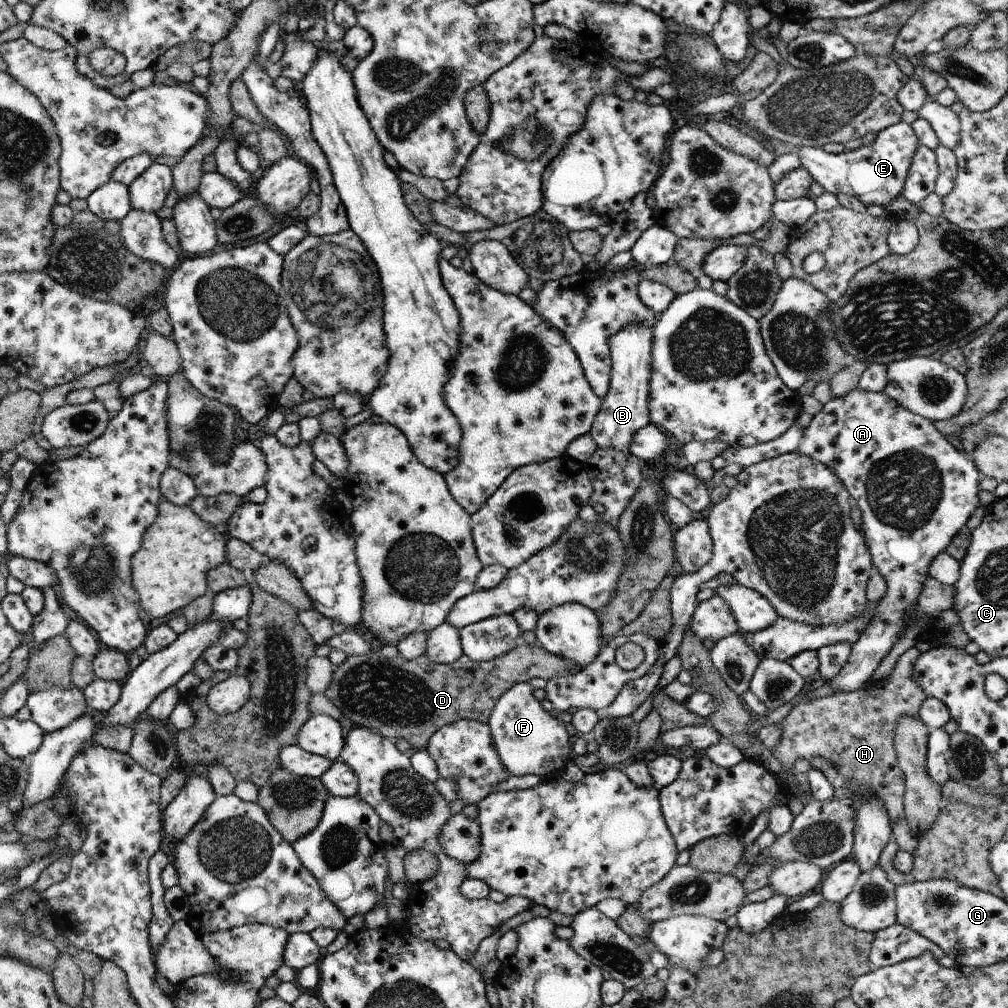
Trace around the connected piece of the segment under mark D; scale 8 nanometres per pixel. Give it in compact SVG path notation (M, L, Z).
M523 640L510 652L498 656L494 660L474 662L466 655L460 656L456 662L448 665L429 661L426 653L417 660L406 660L398 655L394 658L383 657L379 650L360 656L348 656L348 660L335 667L330 686L324 690L324 696L357 727L364 727L395 741L405 739L418 751L426 750L428 740L437 730L460 719L472 719L488 724L491 712L502 695L518 683L527 683L532 678L549 681L552 678L576 674L582 670L580 666L568 662L566 658L558 658L548 650L539 646L530 646Z

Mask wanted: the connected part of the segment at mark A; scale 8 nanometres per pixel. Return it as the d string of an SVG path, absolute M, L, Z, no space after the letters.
M854 388L846 396L834 397L823 404L823 408L805 428L797 451L798 454L829 466L848 490L852 500L856 500L864 526L859 527L860 534L865 537L864 542L868 546L873 566L886 580L886 594L875 604L872 622L852 645L848 664L829 682L836 693L851 692L870 683L872 674L900 640L906 629L904 614L906 610L917 607L921 590L930 578L930 563L946 550L958 530L968 522L980 505L981 490L978 486L982 475L970 455L957 450L931 420L900 406L883 391L866 392Z

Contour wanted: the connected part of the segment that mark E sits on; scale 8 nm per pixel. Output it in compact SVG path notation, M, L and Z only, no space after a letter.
M902 121L881 130L871 144L862 145L855 150L846 149L840 153L829 153L817 147L790 146L768 139L765 139L764 143L769 145L777 156L796 152L802 167L810 172L813 180L816 180L825 192L856 196L866 206L876 204L882 207L902 194L912 158L920 145L912 125Z

